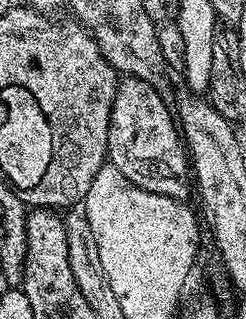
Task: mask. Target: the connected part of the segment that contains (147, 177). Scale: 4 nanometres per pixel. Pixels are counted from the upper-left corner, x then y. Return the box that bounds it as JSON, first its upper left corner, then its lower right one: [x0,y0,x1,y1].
[108,76,191,201]

